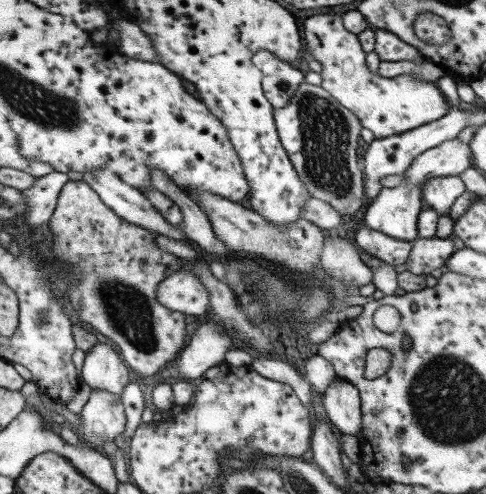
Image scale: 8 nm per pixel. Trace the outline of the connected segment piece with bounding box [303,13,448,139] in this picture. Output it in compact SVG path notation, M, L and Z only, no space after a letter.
M316 14L303 22L304 40L308 43L307 52L321 64L320 87L332 95L338 103L350 110L367 130L371 130L374 139L407 132L418 126L433 122L447 112L447 103L437 83L419 80L410 74L401 74L395 78L383 78L371 73L364 63L364 50L356 34L342 25L339 15Z

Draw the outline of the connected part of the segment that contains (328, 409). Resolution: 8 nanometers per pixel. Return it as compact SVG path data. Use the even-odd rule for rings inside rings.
M339 378L331 381L321 393L321 406L333 428L358 438L361 432L360 400L358 390L351 383Z

